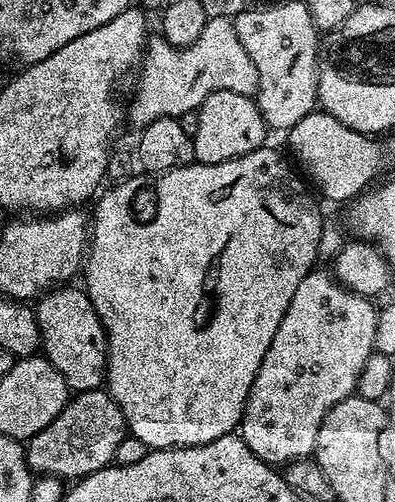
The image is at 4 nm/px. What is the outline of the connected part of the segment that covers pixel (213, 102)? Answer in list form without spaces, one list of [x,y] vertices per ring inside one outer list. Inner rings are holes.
[[[214,91],[207,97],[195,114],[196,129],[192,133],[194,155],[202,165],[226,163],[230,159],[238,159],[255,149],[265,148],[264,136],[270,133],[265,125],[260,109],[255,100],[246,95],[238,95],[234,91]]]

